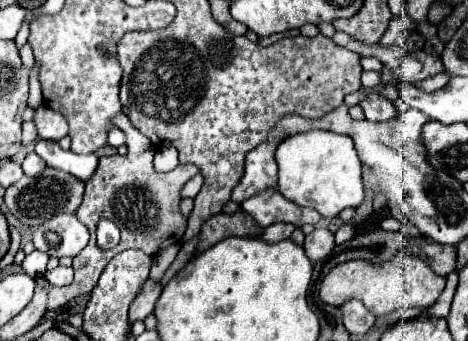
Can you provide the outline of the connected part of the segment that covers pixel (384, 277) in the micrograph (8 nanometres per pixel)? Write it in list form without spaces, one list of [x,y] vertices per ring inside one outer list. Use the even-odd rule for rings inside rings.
[[[401,250],[393,260],[385,264],[373,264],[369,260],[349,260],[337,264],[321,282],[319,296],[325,304],[341,306],[343,302],[357,298],[375,316],[413,306],[433,306],[445,288],[445,278],[435,274],[421,258]]]

